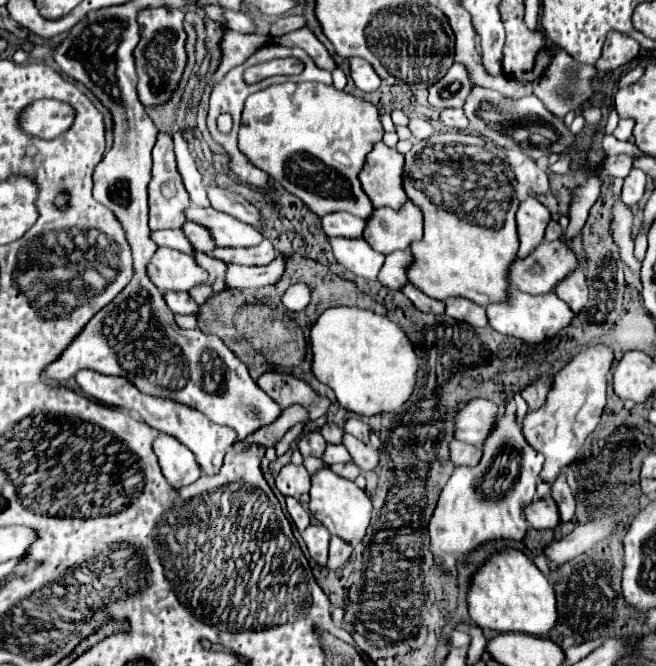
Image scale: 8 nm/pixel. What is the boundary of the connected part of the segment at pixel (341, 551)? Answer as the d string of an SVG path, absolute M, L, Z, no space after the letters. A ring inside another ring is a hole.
M333 536L331 538L331 546L329 546L329 562L327 566L329 568L339 568L341 564L347 562L347 558L351 556L351 544L349 542L343 542L339 536Z

